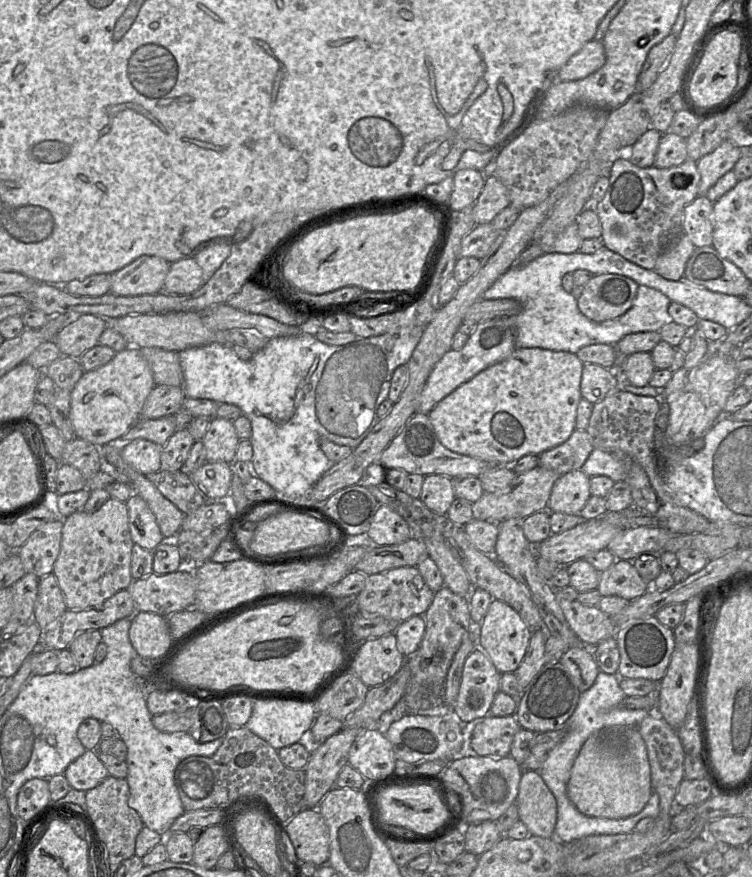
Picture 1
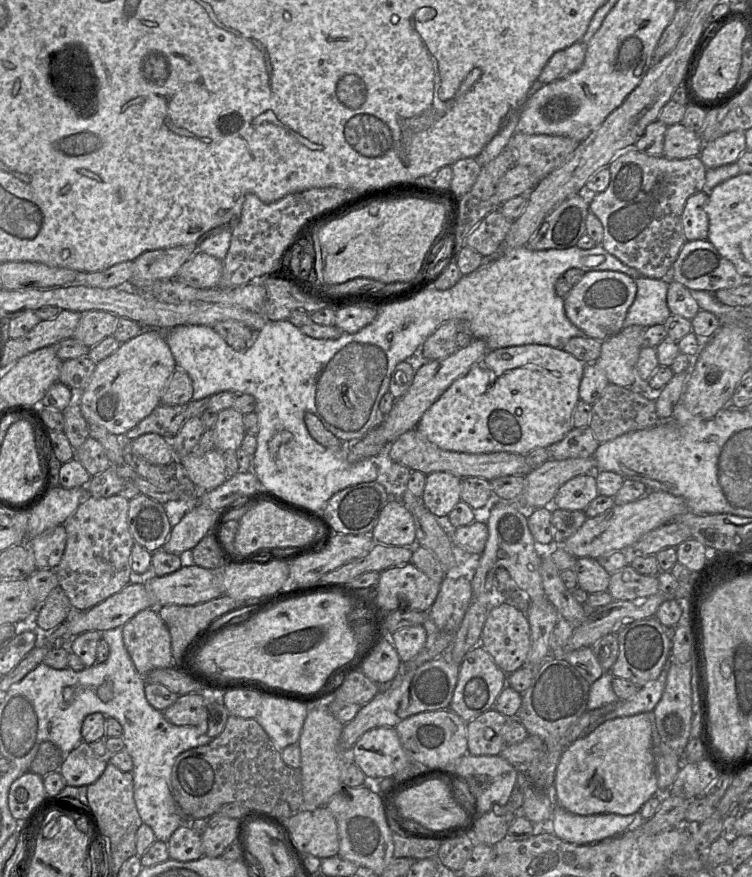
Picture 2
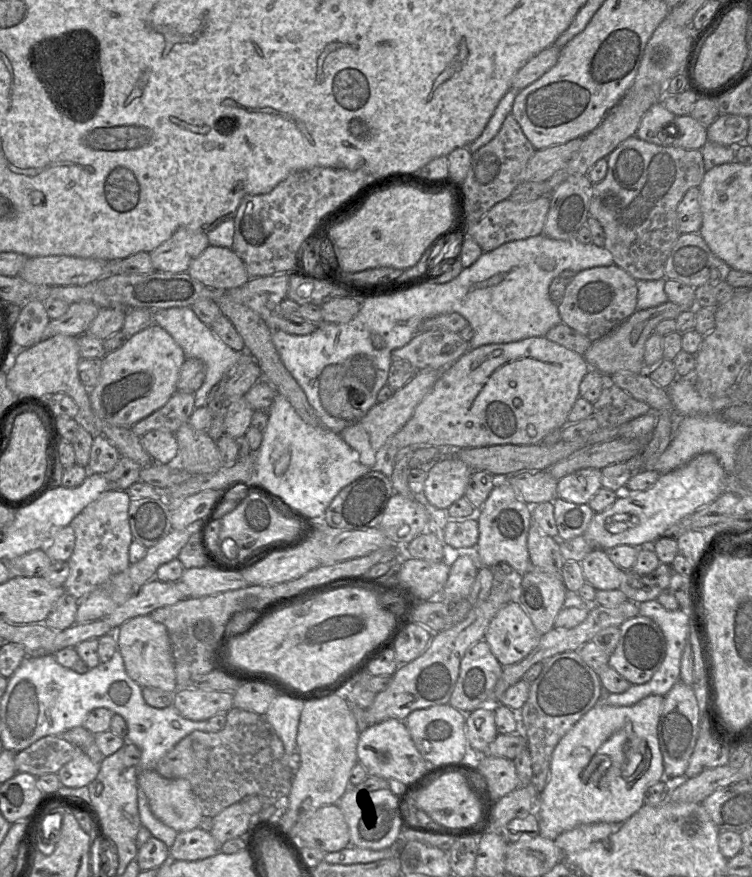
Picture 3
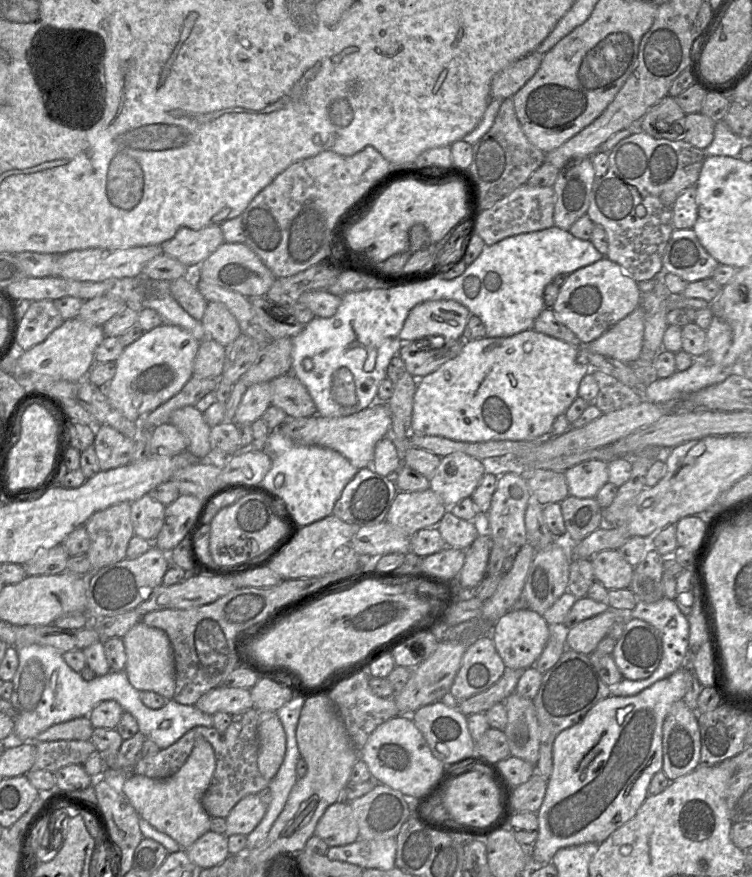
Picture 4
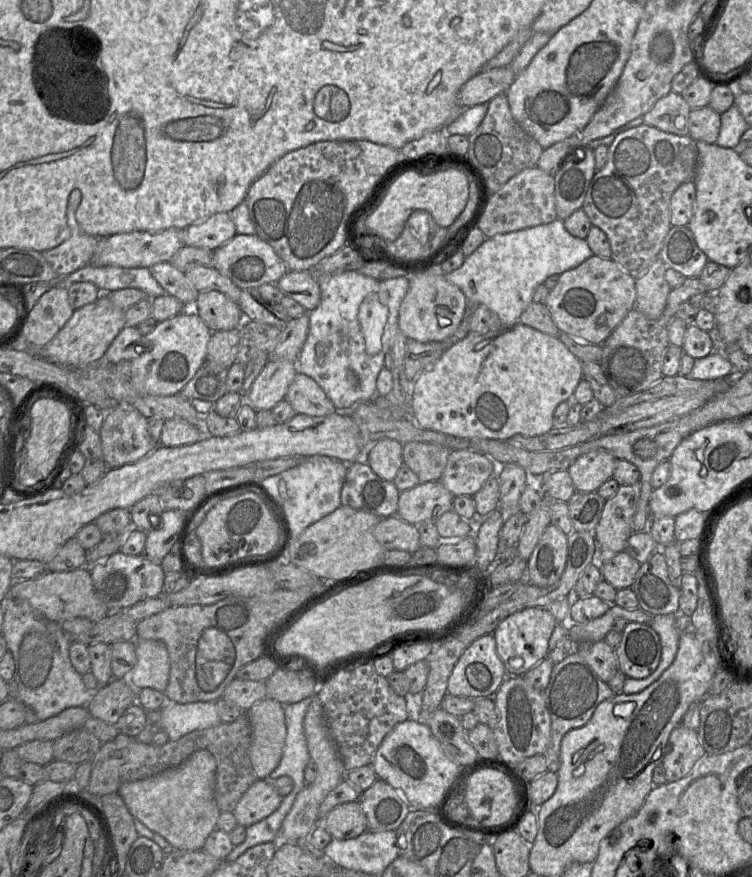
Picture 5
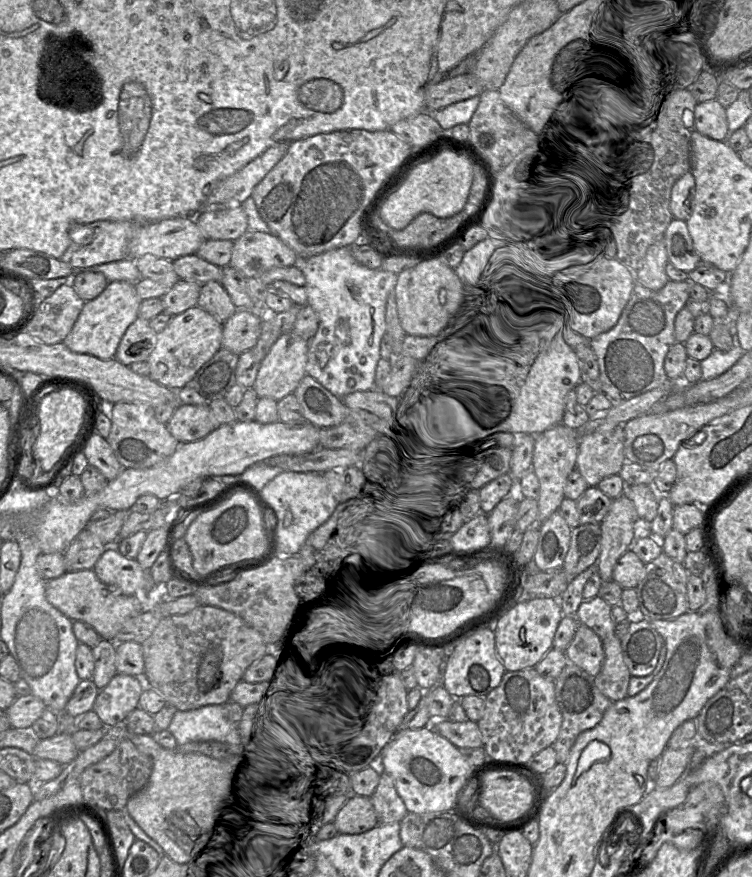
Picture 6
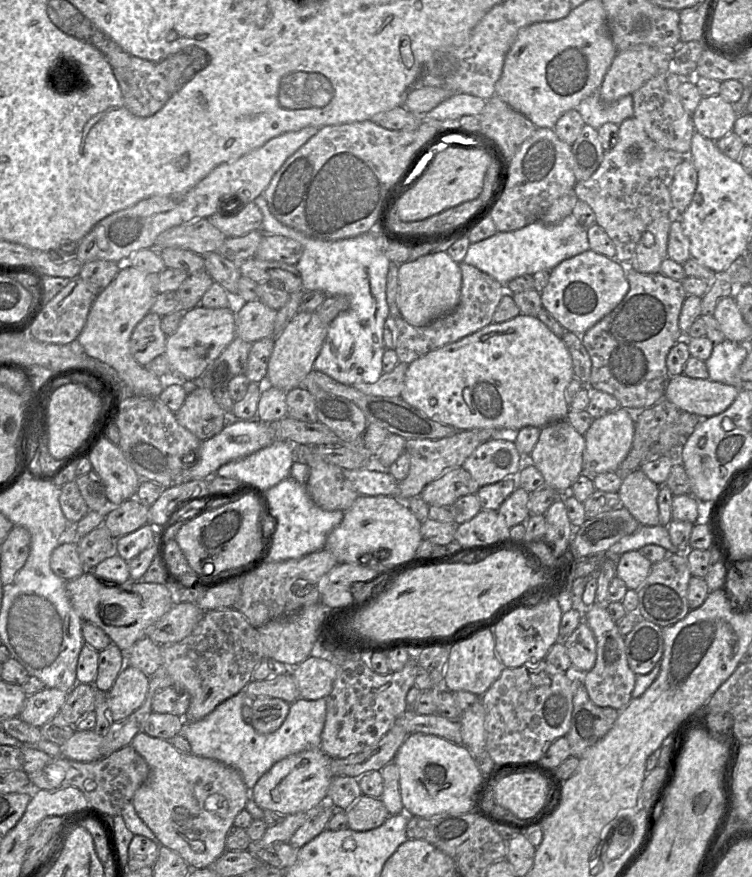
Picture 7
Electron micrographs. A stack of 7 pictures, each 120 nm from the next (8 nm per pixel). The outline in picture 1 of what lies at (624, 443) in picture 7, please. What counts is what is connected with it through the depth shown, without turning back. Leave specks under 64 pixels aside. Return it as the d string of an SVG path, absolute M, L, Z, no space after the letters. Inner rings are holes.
M580 469L561 475L552 487L546 510L579 515L592 496L590 478Z

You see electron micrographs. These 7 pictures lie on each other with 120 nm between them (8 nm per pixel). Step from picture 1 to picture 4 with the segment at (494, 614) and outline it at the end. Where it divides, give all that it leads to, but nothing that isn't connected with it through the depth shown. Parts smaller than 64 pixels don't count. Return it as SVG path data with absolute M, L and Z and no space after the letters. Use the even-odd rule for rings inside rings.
M521 608L506 612L493 625L490 635L506 668L527 669L534 667L552 633L553 628L542 615L529 608Z

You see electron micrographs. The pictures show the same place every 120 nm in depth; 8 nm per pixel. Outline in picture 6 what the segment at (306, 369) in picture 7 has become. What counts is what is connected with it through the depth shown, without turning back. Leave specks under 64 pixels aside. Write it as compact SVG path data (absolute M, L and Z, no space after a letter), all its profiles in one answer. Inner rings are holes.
M293 333L280 335L260 364L253 389L259 398L279 401L294 393L306 375L309 341Z

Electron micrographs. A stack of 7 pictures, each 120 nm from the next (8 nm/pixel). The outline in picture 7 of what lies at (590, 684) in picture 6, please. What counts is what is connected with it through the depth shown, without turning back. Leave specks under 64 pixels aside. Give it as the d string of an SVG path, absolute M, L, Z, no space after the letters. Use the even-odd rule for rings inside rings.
M576 675L571 726L566 734L571 748L571 756L580 758L587 748L609 732L618 716L619 711L612 707L597 706L590 699L582 683L582 677Z

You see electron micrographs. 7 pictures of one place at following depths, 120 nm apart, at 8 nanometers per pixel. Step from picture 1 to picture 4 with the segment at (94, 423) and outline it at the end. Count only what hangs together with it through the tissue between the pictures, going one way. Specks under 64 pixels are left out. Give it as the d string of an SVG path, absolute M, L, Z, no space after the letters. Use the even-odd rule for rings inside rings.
M162 323L124 348L115 361L113 379L100 388L104 389L110 404L126 418L141 421L145 415L177 394L191 378L200 343L187 330Z

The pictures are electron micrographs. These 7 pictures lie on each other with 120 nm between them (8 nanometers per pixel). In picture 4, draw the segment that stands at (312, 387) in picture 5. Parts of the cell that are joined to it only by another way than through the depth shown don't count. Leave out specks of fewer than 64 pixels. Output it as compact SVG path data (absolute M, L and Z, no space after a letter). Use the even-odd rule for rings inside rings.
M291 372L271 380L271 405L284 410L288 418L309 417L317 414L316 405L306 387Z

